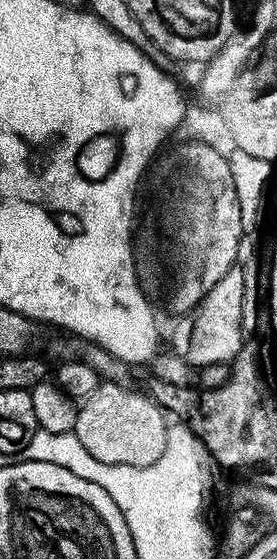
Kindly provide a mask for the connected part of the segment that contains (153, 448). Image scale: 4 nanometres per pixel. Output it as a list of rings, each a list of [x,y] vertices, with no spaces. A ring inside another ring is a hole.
[[[115,382],[98,385],[97,390],[80,403],[77,411],[75,432],[83,448],[87,448],[95,460],[103,460],[103,464],[146,466],[155,464],[155,460],[163,456],[163,444],[167,440],[166,411],[144,393],[136,394],[129,388]]]

